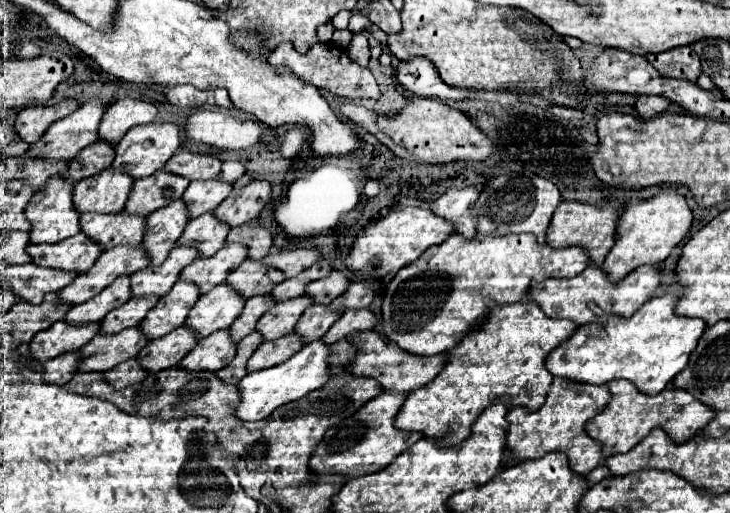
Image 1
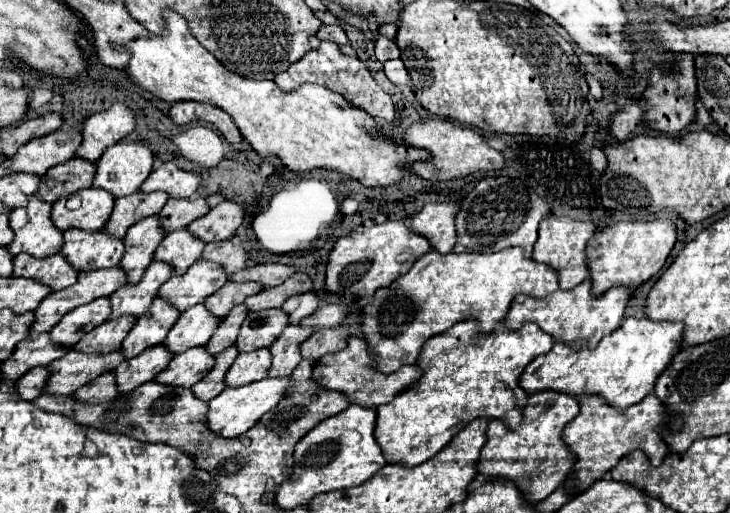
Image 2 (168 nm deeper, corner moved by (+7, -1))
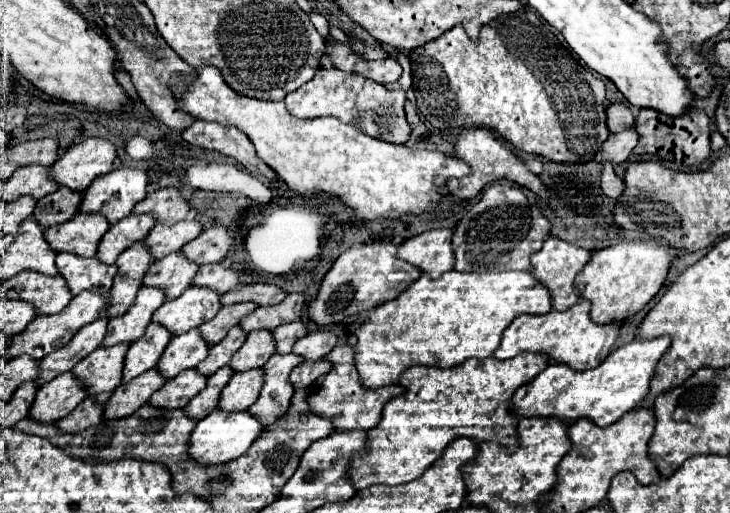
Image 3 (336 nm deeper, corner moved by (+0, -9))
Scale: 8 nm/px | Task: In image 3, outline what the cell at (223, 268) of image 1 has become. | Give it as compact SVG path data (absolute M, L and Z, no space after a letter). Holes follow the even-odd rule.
M189 286L179 298L165 300L163 306L153 314L153 320L163 324L173 336L179 336L205 320L211 320L221 308L219 294L205 286Z

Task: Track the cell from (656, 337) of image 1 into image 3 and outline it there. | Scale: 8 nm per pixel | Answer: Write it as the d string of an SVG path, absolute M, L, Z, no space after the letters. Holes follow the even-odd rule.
M671 336L655 340L633 340L613 350L597 368L575 372L567 364L549 364L535 380L521 386L511 400L513 412L519 416L557 416L565 420L589 418L597 426L617 422L623 414L635 410L649 394L651 378L661 354L671 346Z

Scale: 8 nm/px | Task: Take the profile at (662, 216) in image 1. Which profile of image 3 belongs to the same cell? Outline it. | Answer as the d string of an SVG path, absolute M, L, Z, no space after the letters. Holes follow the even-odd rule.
M623 240L603 250L595 250L591 262L577 274L575 286L579 294L591 300L593 322L623 322L643 310L643 306L661 290L673 264L669 246L655 240Z

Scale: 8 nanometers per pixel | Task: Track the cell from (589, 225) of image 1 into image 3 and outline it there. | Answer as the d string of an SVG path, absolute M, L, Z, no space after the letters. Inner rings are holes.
M549 236L547 242L543 244L543 248L531 256L531 264L535 268L533 274L537 280L541 280L551 290L555 310L567 310L581 300L581 296L577 294L577 288L575 288L575 276L583 270L583 266L589 262L589 258L591 258L591 250L575 246L571 242L555 238L555 236Z

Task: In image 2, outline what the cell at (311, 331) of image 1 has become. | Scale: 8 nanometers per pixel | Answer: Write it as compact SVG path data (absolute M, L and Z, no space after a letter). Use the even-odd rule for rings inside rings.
M290 324L284 328L280 338L276 338L276 342L268 348L272 354L272 366L268 372L270 378L286 378L292 374L292 370L302 360L298 348L310 334L312 334L312 328L304 328L304 326Z

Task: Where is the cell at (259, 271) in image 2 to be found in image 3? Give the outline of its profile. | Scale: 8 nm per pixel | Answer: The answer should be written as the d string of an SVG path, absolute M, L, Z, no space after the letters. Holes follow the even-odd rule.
M255 282L255 284L239 284L235 290L229 290L227 294L221 296L221 304L235 304L235 302L255 302L259 306L269 306L269 304L279 304L285 298L283 288L277 284L265 284L265 282Z

